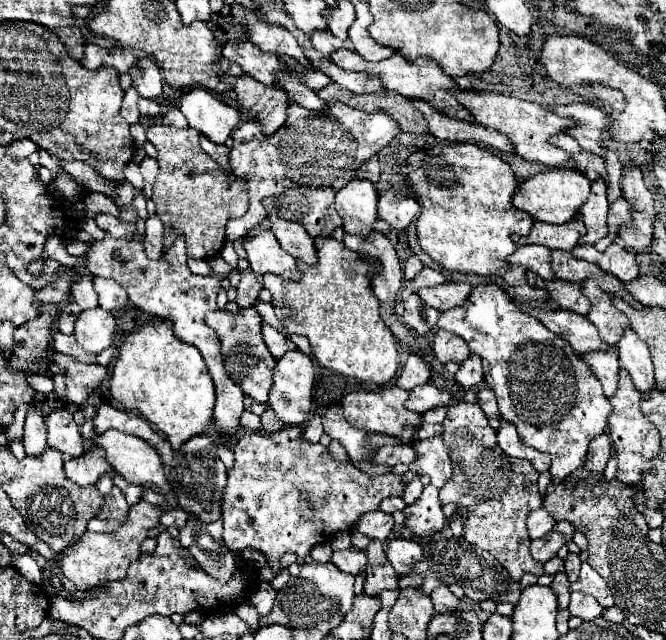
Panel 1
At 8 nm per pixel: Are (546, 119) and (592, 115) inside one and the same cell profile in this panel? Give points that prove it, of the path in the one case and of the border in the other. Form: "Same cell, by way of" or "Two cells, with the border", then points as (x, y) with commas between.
Two cells, with the border (551, 109), (560, 116), (575, 118), (579, 122), (579, 126), (573, 127), (571, 130), (568, 130), (568, 133)

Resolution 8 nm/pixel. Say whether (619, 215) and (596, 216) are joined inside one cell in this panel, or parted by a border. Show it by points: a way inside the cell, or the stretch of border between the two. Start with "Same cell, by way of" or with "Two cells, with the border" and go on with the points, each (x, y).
Two cells, with the border (594, 245), (596, 244), (596, 242), (599, 242), (600, 240), (602, 240), (602, 238), (605, 238), (608, 235), (607, 217), (609, 214), (609, 203)

